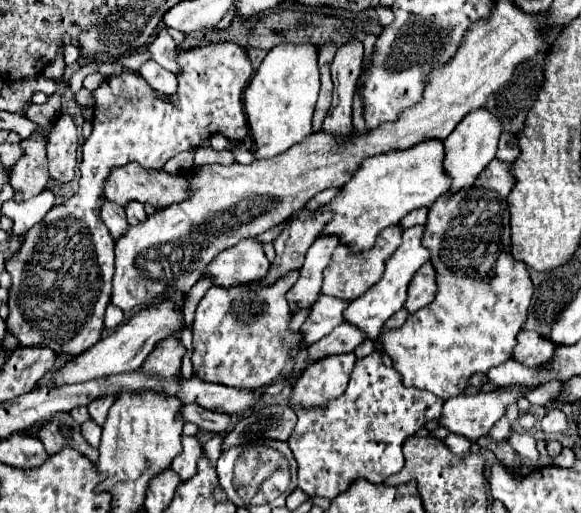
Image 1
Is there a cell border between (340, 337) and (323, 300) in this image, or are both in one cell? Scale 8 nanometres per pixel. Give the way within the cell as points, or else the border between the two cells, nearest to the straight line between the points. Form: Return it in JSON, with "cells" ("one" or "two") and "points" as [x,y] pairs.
{"cells":"two","points":[[309,346],[312,345],[312,343],[316,343],[316,341],[320,341],[322,337],[327,337],[338,325],[341,325],[345,322]]}

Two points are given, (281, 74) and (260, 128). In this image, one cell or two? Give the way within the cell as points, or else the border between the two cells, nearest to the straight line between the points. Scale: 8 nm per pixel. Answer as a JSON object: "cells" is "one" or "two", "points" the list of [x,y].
{"cells":"one","points":[[274,102]]}

